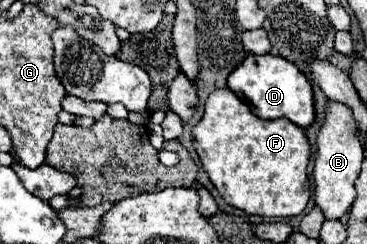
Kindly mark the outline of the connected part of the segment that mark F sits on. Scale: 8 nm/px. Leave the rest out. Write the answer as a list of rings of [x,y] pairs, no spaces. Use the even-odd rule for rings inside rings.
[[[221,89],[207,97],[205,115],[199,121],[199,125],[193,127],[193,141],[205,173],[229,205],[249,215],[261,217],[295,217],[301,215],[307,207],[311,197],[311,187],[307,179],[311,145],[307,141],[305,131],[293,125],[289,119],[259,119],[257,115],[253,115],[249,105],[243,103],[235,93],[231,93],[229,89]]]

